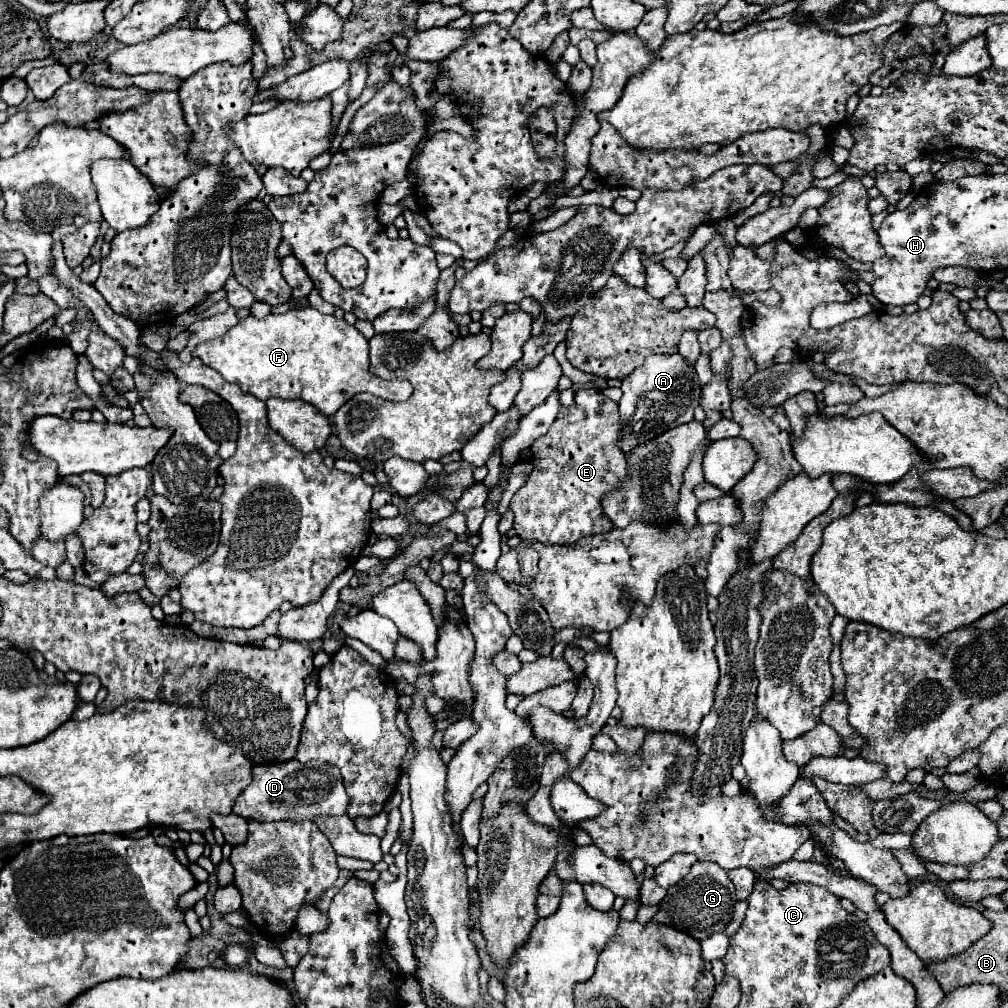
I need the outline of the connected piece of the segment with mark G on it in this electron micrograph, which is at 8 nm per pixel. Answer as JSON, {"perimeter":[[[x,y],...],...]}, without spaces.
{"perimeter":[[[697,862],[681,882],[667,890],[667,896],[661,900],[653,920],[687,932],[697,940],[705,940],[707,936],[723,932],[727,928],[727,924],[733,920],[735,902],[737,902],[735,886],[729,880],[727,870],[713,862]]]}

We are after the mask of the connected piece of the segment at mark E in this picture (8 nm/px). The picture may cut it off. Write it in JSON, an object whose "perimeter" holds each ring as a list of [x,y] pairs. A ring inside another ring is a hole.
{"perimeter":[[[575,390],[575,404],[561,406],[549,432],[533,442],[533,464],[525,486],[521,486],[509,510],[515,514],[513,528],[525,542],[573,544],[581,538],[603,534],[613,528],[601,510],[601,496],[627,476],[625,456],[617,446],[619,406],[601,390]]]}

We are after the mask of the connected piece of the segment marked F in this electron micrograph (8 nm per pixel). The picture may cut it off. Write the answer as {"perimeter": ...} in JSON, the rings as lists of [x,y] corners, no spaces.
{"perimeter":[[[301,306],[285,314],[269,314],[265,318],[249,316],[245,320],[239,320],[221,338],[197,344],[193,356],[201,358],[205,366],[217,370],[227,382],[237,384],[243,392],[253,394],[259,400],[267,400],[273,396],[299,398],[319,408],[325,416],[335,414],[357,392],[369,392],[391,402],[401,402],[411,396],[409,380],[383,380],[369,372],[369,344],[367,338],[353,324],[347,324],[345,320],[329,314],[321,314],[313,306]]]}

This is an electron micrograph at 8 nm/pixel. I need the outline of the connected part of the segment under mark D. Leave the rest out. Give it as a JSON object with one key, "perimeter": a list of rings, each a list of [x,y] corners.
{"perimeter":[[[297,760],[273,764],[273,766],[255,766],[251,772],[251,784],[241,790],[237,802],[233,804],[233,814],[243,818],[255,818],[261,822],[273,820],[313,820],[317,814],[345,814],[347,794],[341,782],[341,774],[335,766],[313,760],[301,764]]]}

